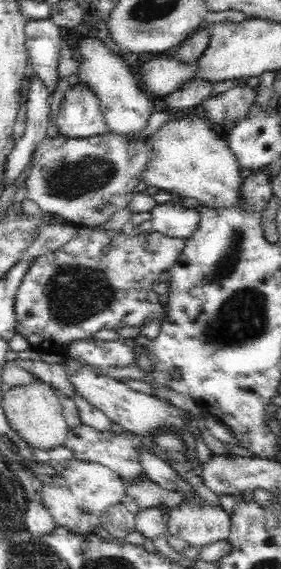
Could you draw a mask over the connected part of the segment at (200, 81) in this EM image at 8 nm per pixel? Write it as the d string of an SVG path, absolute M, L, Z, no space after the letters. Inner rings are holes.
M194 76L194 78L186 79L174 92L166 96L167 106L174 108L175 111L182 111L203 104L212 96L211 92L214 83L208 81L207 78Z

